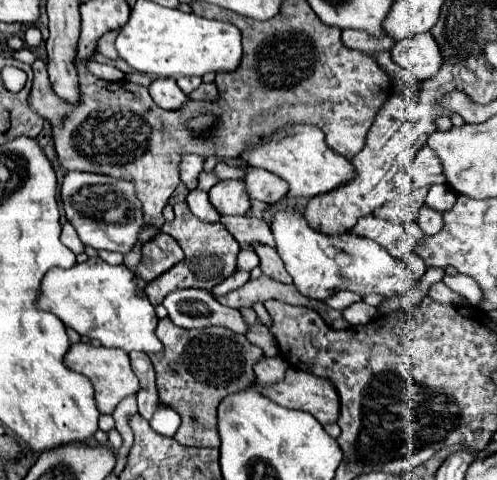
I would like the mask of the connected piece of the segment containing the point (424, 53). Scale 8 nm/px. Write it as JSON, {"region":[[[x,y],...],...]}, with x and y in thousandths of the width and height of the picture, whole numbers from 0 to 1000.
{"region":[[[843,69],[827,81],[799,85],[799,94],[787,102],[787,123],[835,156],[839,169],[867,165],[891,135],[883,98],[867,69]]]}

